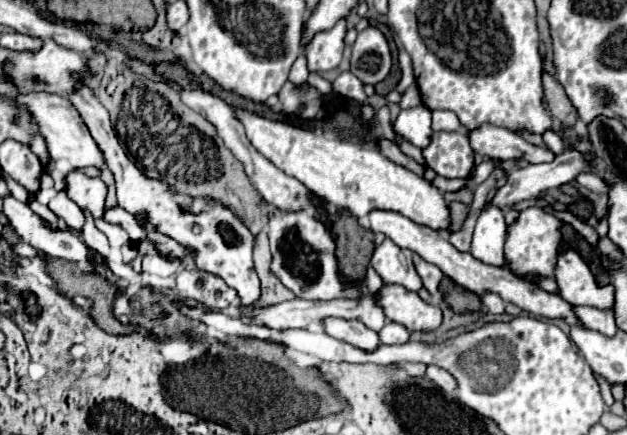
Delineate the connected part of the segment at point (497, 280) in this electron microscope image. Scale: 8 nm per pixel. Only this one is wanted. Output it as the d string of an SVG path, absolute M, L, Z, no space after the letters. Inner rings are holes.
M377 211L377 213L371 213L369 215L371 219L371 229L375 233L385 233L393 243L397 243L399 247L407 247L415 253L419 253L425 261L437 265L449 279L453 279L457 285L477 293L477 295L483 295L487 291L491 293L497 293L503 301L509 301L509 303L515 303L519 309L523 311L529 311L533 315L541 315L541 317L549 317L549 319L555 319L555 317L565 317L565 321L569 325L575 325L577 319L573 317L573 311L571 311L571 305L567 301L561 301L561 297L557 295L551 295L543 289L539 289L537 285L513 275L511 271L503 269L503 267L493 267L493 265L485 265L481 261L477 261L471 253L459 253L451 243L449 239L445 237L437 237L437 233L433 233L431 229L425 229L423 225L413 225L413 221L409 221L407 217L401 217L399 213L385 213L385 211Z

